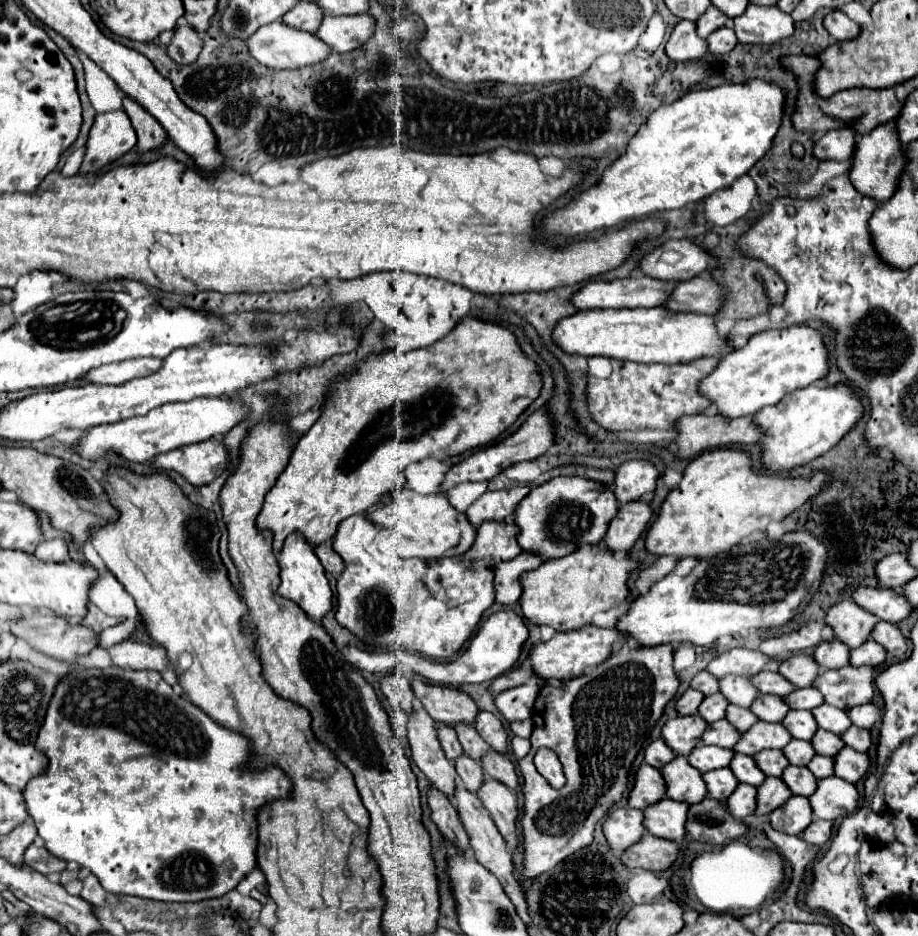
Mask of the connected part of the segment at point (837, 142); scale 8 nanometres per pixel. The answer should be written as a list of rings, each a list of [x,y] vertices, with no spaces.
[[[848,128],[842,130],[830,130],[822,138],[814,142],[814,158],[818,160],[848,160],[852,156],[852,146],[854,146],[854,134]]]

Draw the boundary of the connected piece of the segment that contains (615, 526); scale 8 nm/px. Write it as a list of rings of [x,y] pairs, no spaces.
[[[632,502],[632,506],[620,506],[618,514],[612,518],[608,532],[604,536],[604,546],[610,552],[628,552],[638,536],[644,532],[652,518],[652,508],[648,502]]]

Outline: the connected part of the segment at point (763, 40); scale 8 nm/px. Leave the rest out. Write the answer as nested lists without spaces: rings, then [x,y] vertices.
[[[750,4],[742,16],[734,18],[734,32],[742,44],[776,44],[794,34],[794,20],[778,6],[756,6]]]

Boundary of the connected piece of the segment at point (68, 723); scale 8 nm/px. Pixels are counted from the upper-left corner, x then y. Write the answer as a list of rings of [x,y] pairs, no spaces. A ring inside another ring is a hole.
[[[118,666],[110,668],[76,668],[72,674],[60,678],[56,684],[54,696],[44,716],[44,724],[36,738],[36,748],[44,750],[50,764],[48,768],[32,778],[22,796],[26,802],[26,810],[32,816],[38,836],[44,840],[46,850],[62,858],[66,862],[78,862],[82,868],[94,872],[100,880],[102,888],[114,894],[130,894],[150,900],[162,902],[200,902],[210,898],[222,898],[230,890],[234,890],[252,870],[256,870],[256,848],[258,848],[258,810],[274,800],[292,798],[292,782],[290,776],[280,766],[266,766],[262,770],[254,768],[254,752],[252,742],[226,726],[212,720],[204,710],[194,706],[186,696],[174,694],[172,686],[168,686],[158,672],[150,670],[126,670]]]

